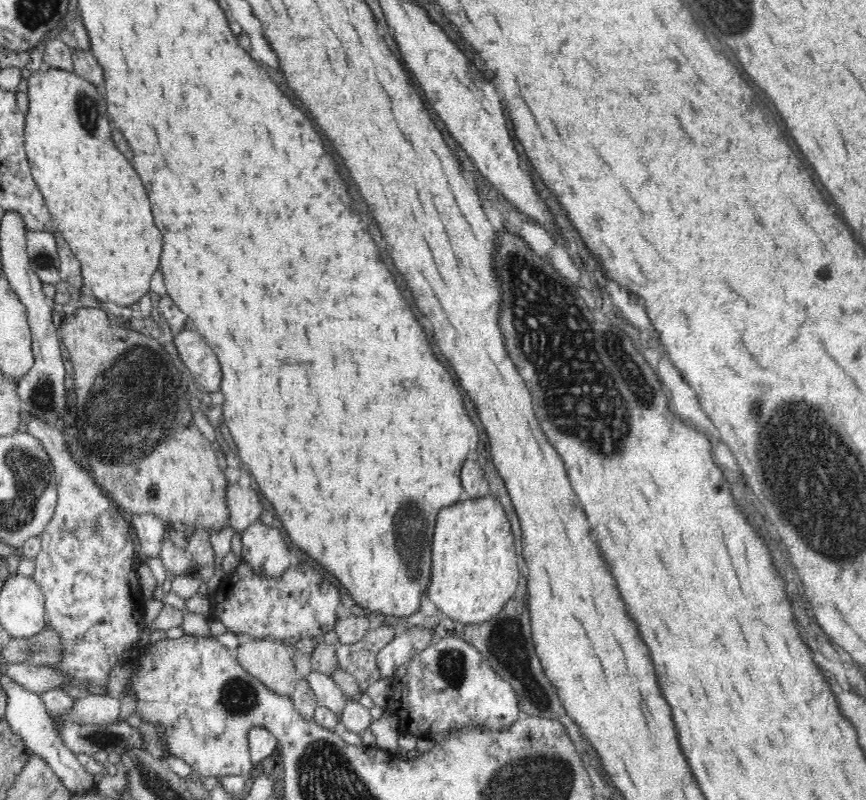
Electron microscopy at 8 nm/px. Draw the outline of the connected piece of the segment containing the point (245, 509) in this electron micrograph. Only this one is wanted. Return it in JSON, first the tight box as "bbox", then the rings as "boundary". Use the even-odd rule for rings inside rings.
{"bbox":[226,484,264,532],"boundary":[[[238,484],[226,488],[226,505],[228,505],[228,522],[226,524],[238,532],[246,530],[250,524],[262,516],[264,507],[254,489],[244,490]]]}

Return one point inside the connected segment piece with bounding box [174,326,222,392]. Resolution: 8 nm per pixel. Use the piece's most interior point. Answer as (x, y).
(203, 364)

